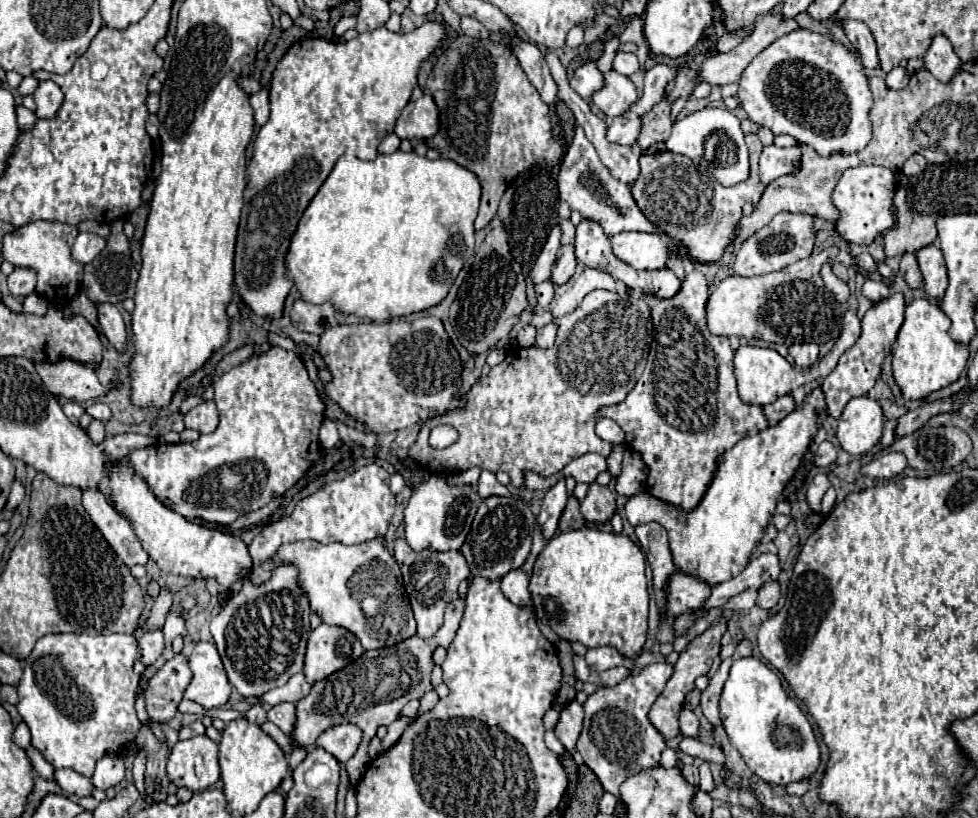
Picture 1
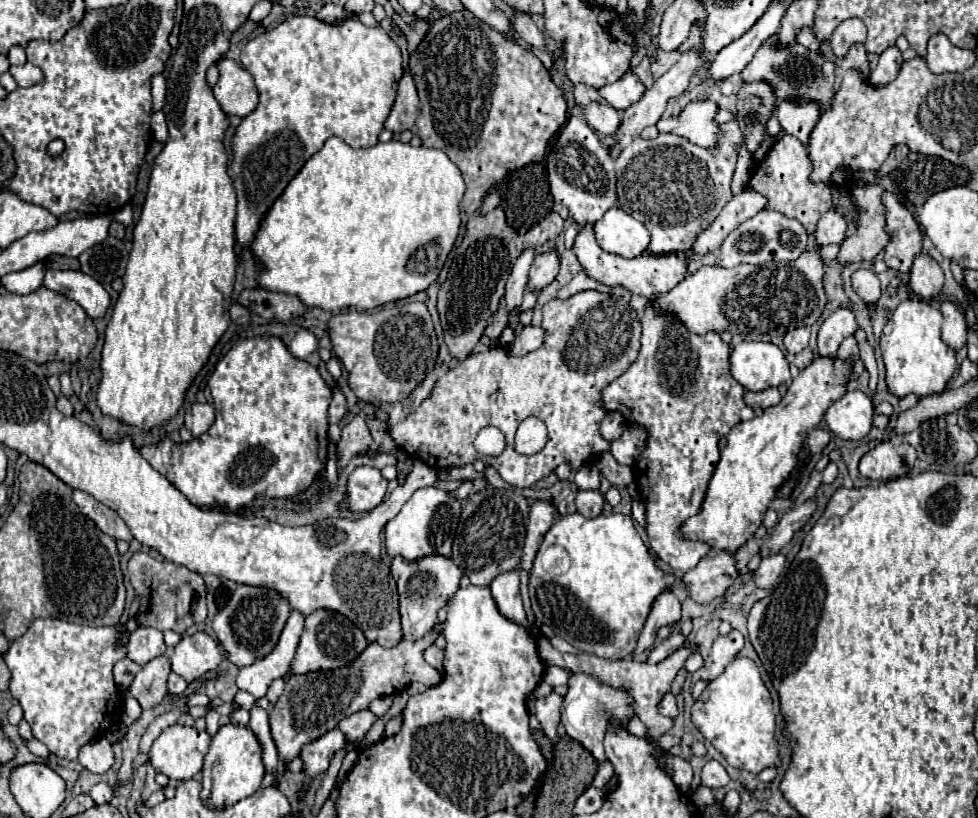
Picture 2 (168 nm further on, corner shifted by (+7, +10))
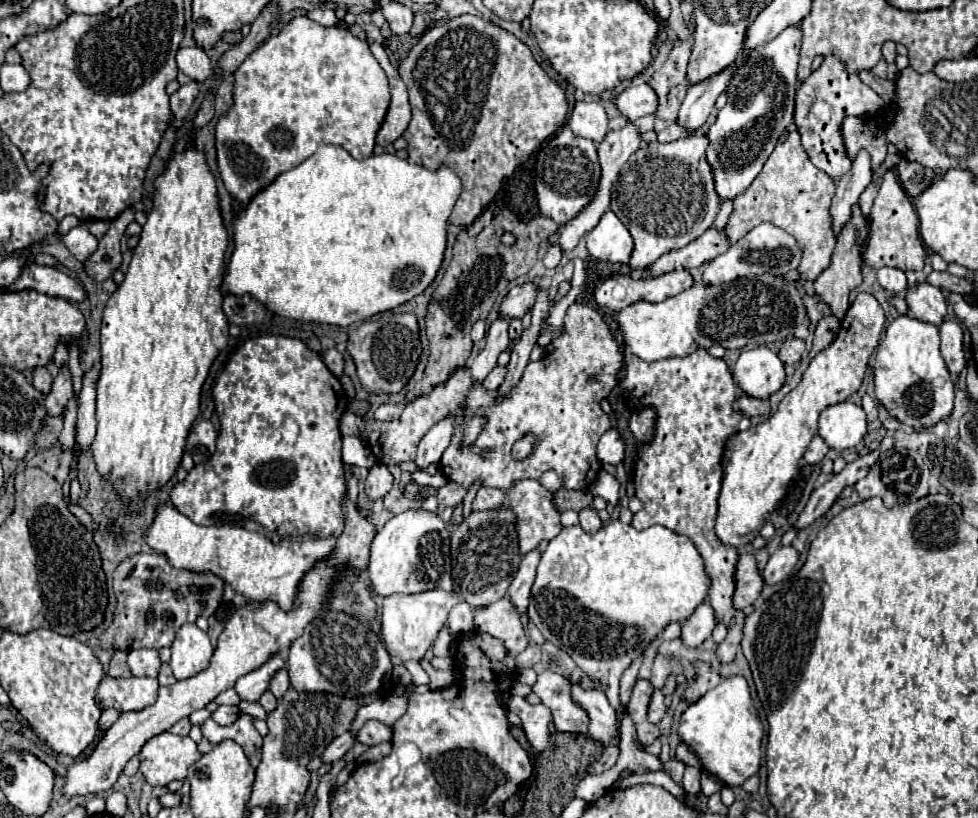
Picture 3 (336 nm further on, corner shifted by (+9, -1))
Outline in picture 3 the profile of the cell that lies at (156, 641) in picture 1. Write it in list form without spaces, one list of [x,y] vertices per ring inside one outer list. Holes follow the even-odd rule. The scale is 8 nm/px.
[[[132,649],[128,651],[128,667],[134,677],[156,677],[160,671],[160,657],[156,649]]]

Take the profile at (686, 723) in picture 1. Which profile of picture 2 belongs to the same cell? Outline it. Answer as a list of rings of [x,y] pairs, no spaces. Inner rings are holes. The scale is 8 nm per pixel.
[[[668,692],[668,694],[658,702],[658,712],[660,712],[662,716],[676,718],[678,708],[676,708],[676,698],[674,698],[674,694],[670,694],[670,692]]]

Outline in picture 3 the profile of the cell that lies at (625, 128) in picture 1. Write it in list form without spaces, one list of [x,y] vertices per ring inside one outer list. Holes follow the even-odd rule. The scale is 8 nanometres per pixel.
[[[576,103],[568,119],[568,127],[584,139],[600,143],[608,133],[608,117],[600,103]]]

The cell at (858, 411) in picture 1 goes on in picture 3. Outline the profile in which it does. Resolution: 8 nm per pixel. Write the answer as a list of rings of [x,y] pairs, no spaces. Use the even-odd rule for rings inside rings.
[[[852,401],[830,405],[820,413],[818,435],[828,447],[842,451],[856,447],[866,435],[866,413],[860,405]]]

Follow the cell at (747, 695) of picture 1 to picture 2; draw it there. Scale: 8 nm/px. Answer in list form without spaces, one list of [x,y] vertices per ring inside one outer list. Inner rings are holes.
[[[736,656],[726,670],[714,678],[702,696],[692,704],[692,724],[734,768],[758,774],[760,770],[778,764],[774,740],[774,706],[760,678],[756,664],[750,658]]]

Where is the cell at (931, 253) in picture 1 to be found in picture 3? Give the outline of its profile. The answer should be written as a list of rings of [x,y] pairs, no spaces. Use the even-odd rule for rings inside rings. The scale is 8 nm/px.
[[[928,281],[908,287],[906,303],[908,303],[908,313],[920,321],[926,321],[932,325],[940,325],[944,321],[946,299],[940,287],[934,287]]]

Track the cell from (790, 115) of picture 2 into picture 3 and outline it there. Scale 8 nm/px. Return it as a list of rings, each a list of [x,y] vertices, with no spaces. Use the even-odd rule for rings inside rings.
[[[838,55],[824,57],[824,63],[812,71],[812,75],[802,81],[796,91],[794,125],[802,135],[802,149],[820,171],[838,183],[852,169],[850,159],[844,155],[844,145],[840,143],[842,119],[846,115],[874,115],[884,107],[886,101],[868,85],[864,85],[856,75],[850,75]]]

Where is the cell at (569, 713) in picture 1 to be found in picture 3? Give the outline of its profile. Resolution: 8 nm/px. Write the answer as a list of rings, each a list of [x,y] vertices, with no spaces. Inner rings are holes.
[[[518,695],[510,697],[508,709],[522,719],[522,729],[524,729],[534,753],[544,751],[550,741],[552,711],[542,703],[532,705],[524,697],[518,697]]]

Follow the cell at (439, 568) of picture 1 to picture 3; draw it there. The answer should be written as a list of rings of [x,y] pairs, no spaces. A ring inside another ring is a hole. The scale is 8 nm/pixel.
[[[432,589],[432,591],[412,593],[412,595],[394,593],[394,595],[384,597],[382,637],[384,637],[384,643],[388,647],[388,653],[396,655],[396,657],[400,657],[404,661],[422,659],[426,649],[434,643],[440,629],[446,625],[450,609],[458,601],[460,599],[458,599],[456,591],[444,591],[444,589]]]

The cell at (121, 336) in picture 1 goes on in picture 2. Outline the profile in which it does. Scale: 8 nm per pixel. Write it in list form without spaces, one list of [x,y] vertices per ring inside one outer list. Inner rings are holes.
[[[46,270],[44,286],[76,300],[90,318],[102,318],[110,306],[110,296],[102,284],[80,270]]]

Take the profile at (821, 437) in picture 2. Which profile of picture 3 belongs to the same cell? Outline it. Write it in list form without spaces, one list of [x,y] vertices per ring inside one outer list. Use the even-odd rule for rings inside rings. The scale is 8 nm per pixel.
[[[816,435],[816,437],[812,439],[812,443],[810,443],[810,447],[806,449],[804,459],[806,459],[808,463],[816,465],[816,463],[820,463],[820,461],[824,459],[824,455],[828,453],[828,449],[830,449],[830,447],[824,443],[824,439],[822,439],[820,435]]]

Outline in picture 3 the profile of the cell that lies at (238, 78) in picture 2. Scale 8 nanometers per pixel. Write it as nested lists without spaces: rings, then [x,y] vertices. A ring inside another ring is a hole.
[[[182,47],[176,53],[176,63],[182,73],[186,73],[190,79],[208,79],[214,75],[214,69],[210,65],[210,59],[200,47]]]

